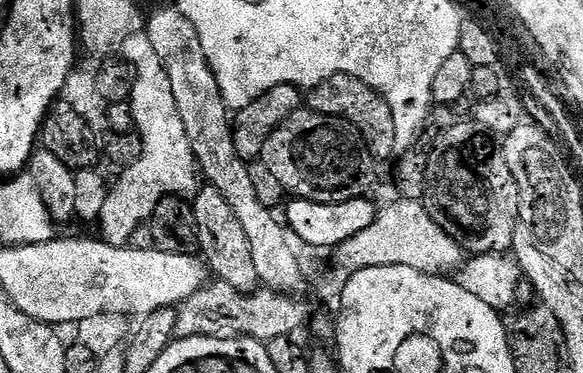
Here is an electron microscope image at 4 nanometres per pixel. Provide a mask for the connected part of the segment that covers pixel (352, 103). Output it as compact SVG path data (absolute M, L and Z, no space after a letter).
M335 75L311 88L306 95L307 110L323 115L333 115L351 123L364 137L373 160L388 159L397 152L396 122L390 105L370 85L358 81L349 75Z

